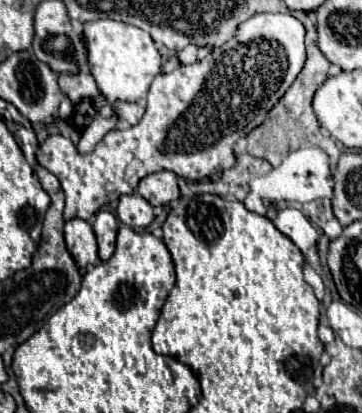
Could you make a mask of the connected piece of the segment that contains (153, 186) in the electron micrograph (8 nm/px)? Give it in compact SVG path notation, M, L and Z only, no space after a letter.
M169 170L149 174L139 182L137 194L143 196L151 206L167 206L179 198L177 176Z

